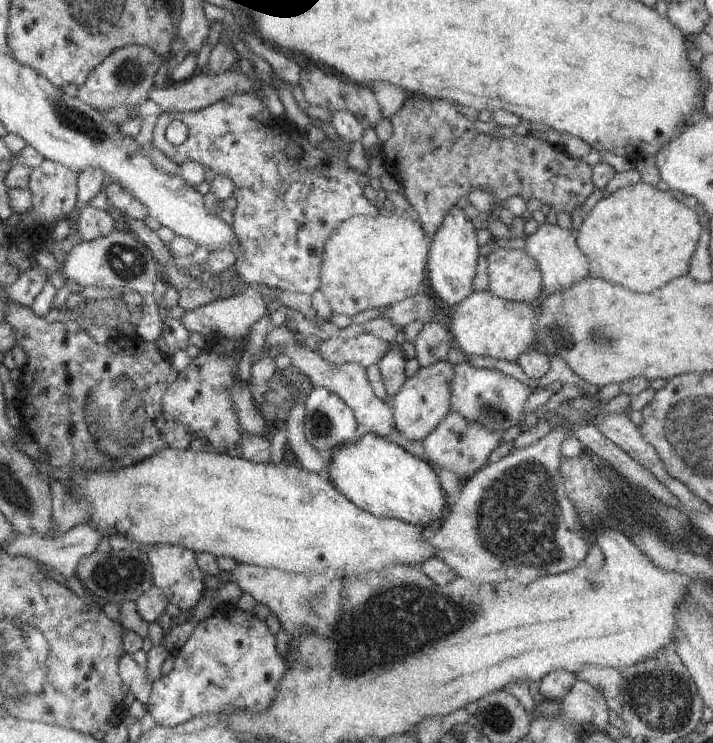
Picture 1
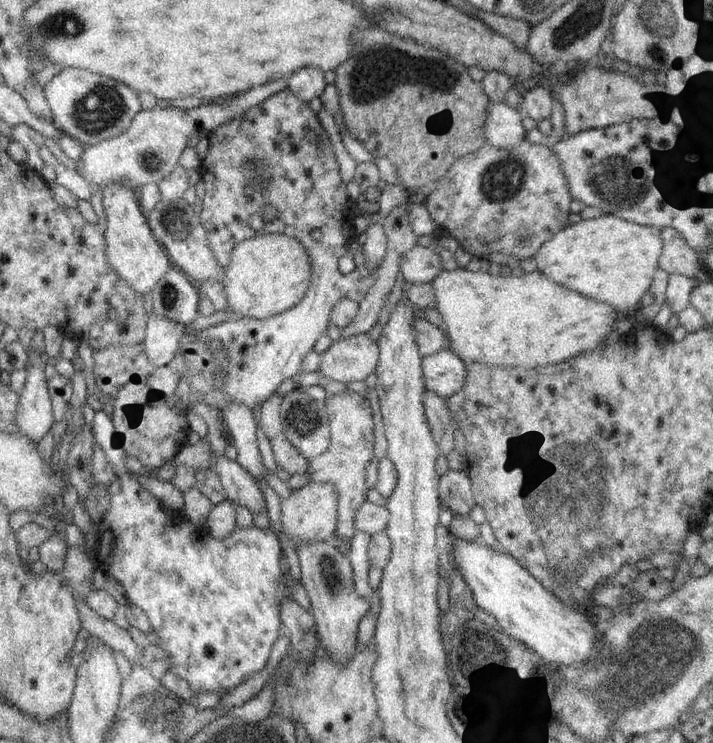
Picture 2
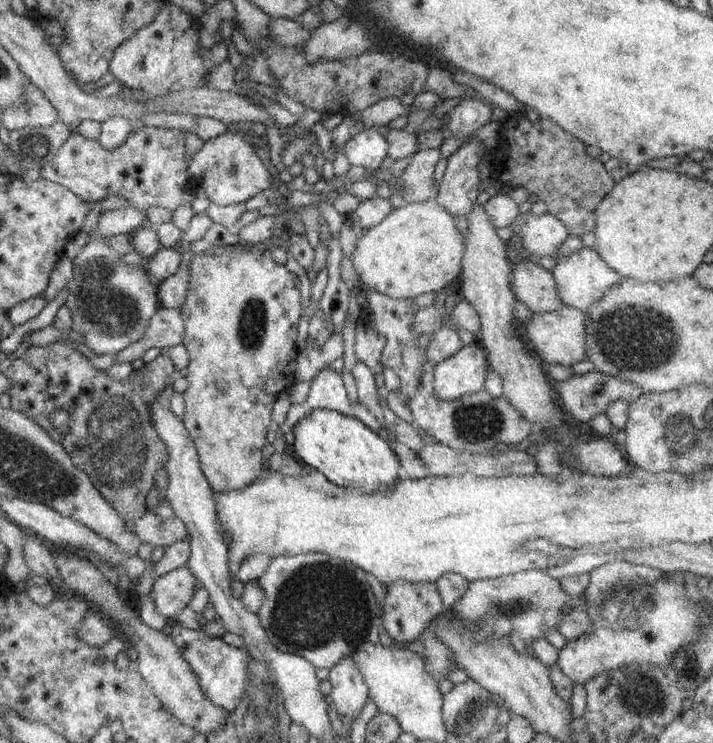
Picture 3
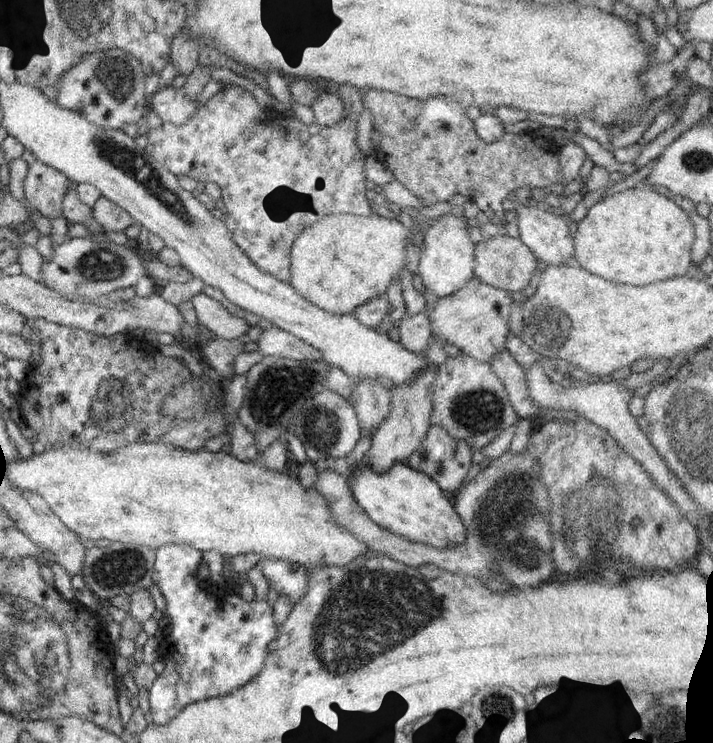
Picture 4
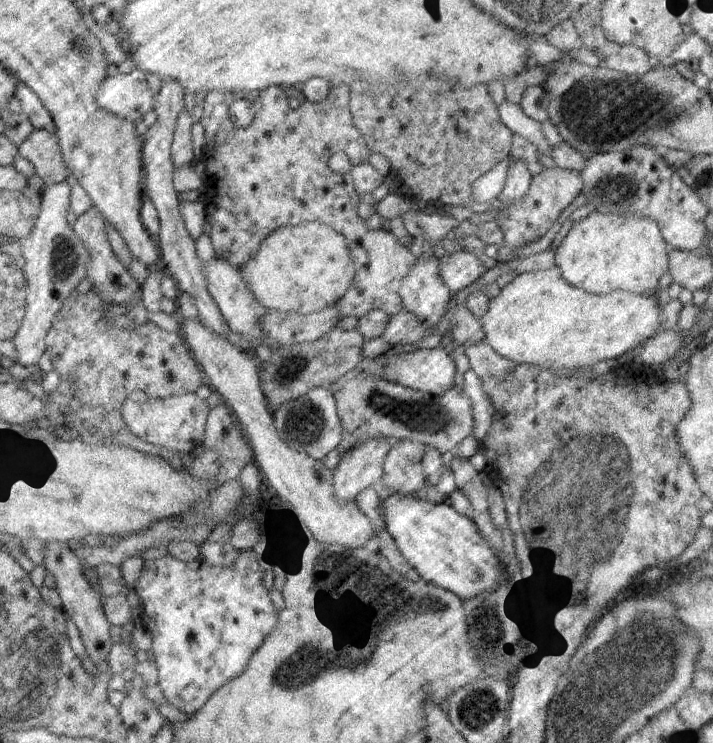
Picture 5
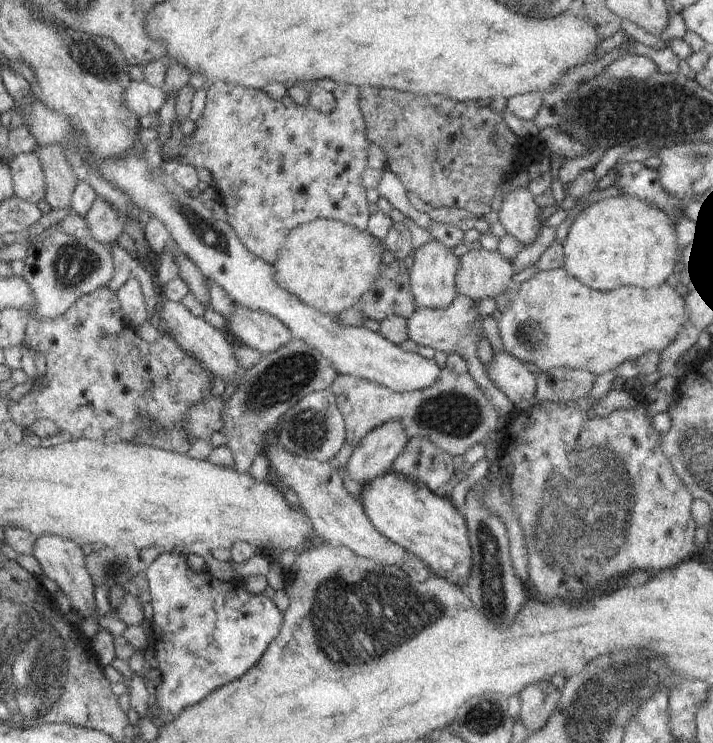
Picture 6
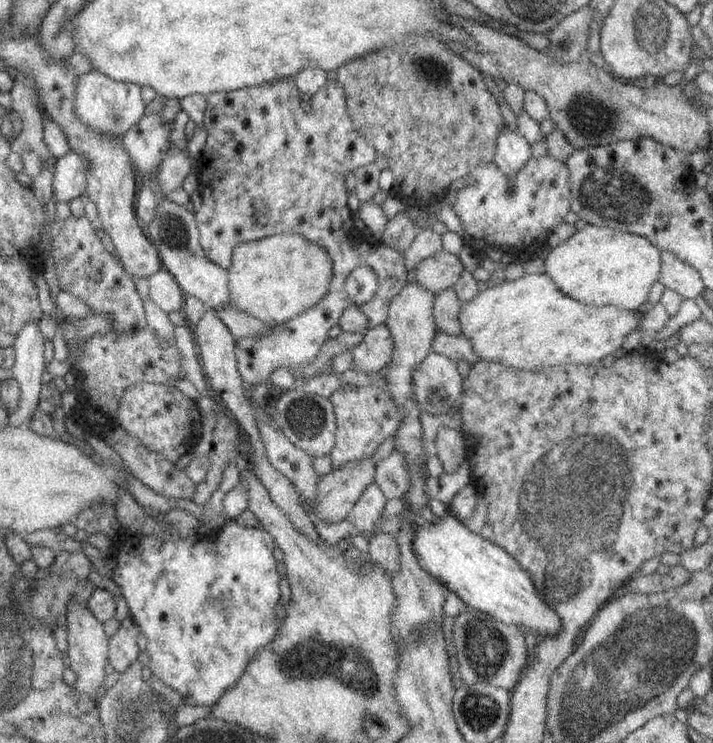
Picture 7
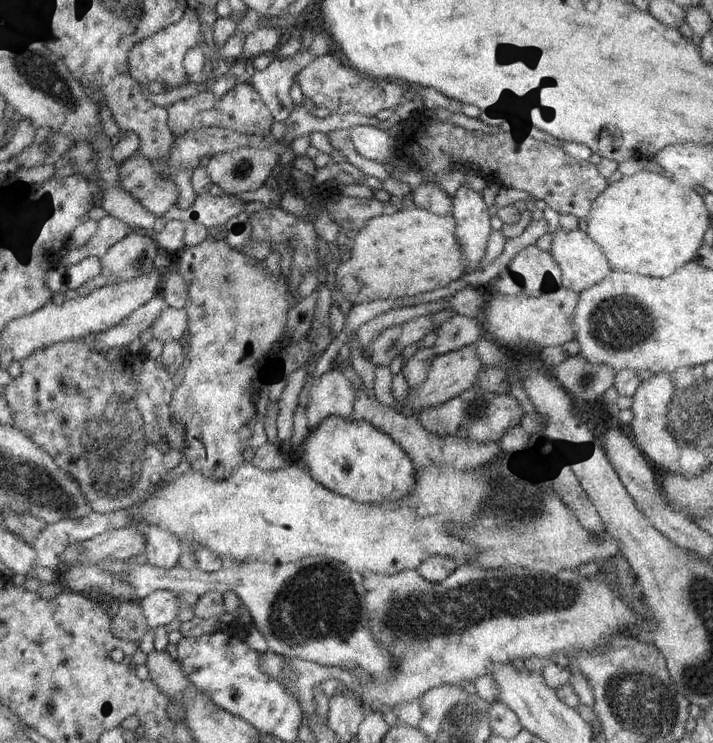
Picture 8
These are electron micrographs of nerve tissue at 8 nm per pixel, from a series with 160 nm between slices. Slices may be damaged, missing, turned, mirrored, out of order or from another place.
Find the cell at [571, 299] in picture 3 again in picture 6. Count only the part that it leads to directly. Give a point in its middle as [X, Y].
[519, 215]

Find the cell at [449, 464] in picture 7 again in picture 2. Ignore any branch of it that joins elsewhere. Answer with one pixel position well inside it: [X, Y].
[442, 423]

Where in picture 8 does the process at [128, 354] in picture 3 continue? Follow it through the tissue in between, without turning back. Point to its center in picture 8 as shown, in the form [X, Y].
[170, 325]

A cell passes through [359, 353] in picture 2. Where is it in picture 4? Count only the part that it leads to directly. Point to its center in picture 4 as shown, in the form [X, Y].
[477, 319]

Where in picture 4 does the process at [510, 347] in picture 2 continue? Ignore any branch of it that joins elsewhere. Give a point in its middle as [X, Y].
[604, 326]

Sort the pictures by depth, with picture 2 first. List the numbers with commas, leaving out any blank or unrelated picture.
2, 7, 5, 6, 4, 1, 8, 3

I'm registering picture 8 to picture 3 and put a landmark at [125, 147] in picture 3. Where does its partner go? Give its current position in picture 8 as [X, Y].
[141, 142]

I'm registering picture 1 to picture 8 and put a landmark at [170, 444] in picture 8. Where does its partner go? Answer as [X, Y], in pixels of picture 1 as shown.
[171, 437]

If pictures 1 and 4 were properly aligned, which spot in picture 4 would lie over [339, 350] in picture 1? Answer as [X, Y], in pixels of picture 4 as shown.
[338, 348]

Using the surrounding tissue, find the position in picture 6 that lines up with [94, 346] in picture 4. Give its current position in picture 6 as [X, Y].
[96, 345]

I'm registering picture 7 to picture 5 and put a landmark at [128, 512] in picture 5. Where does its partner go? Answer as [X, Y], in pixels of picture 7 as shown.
[126, 510]

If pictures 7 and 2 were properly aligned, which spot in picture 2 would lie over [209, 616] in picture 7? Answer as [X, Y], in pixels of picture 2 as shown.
[215, 622]

